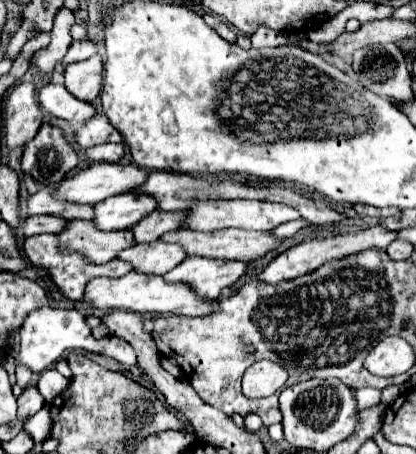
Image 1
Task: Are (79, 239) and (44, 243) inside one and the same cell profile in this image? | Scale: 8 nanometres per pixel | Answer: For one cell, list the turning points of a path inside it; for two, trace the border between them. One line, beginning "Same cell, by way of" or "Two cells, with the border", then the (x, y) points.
Two cells, with the border (57, 235), (59, 241), (58, 249), (61, 254), (80, 253), (80, 255), (86, 258), (86, 261), (96, 265), (106, 264), (111, 260), (117, 259)

